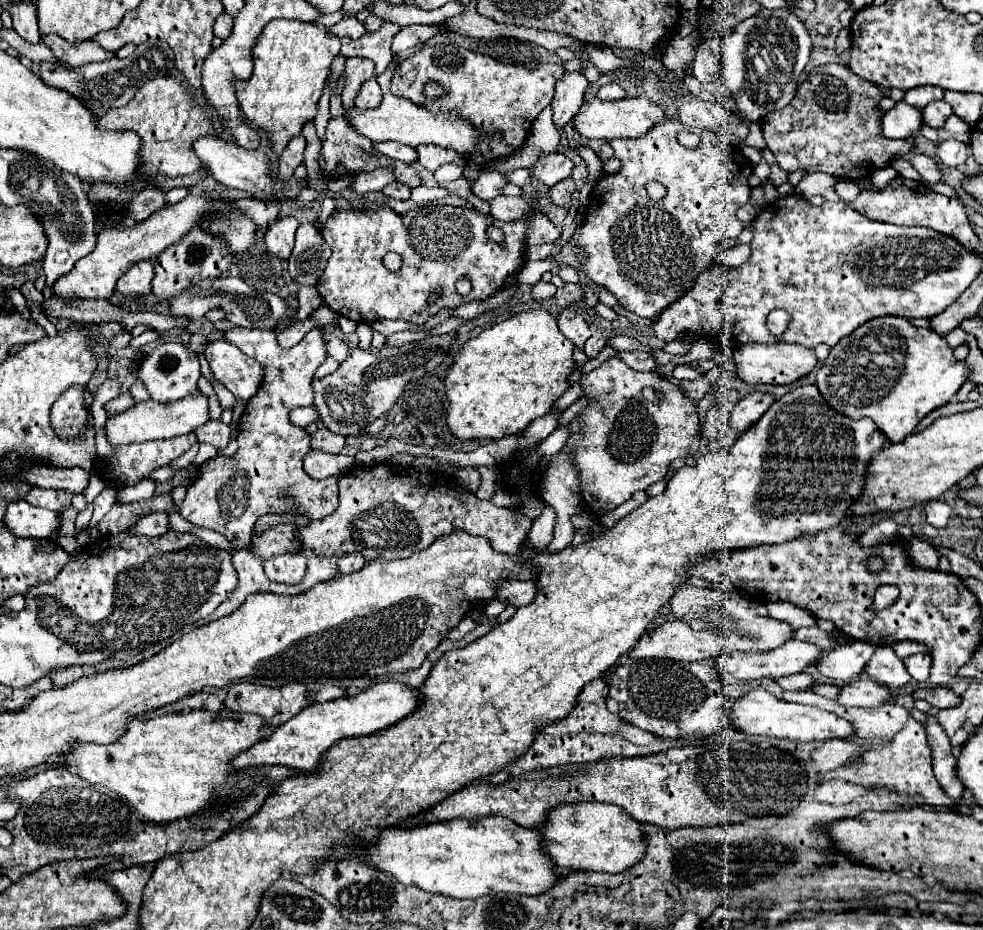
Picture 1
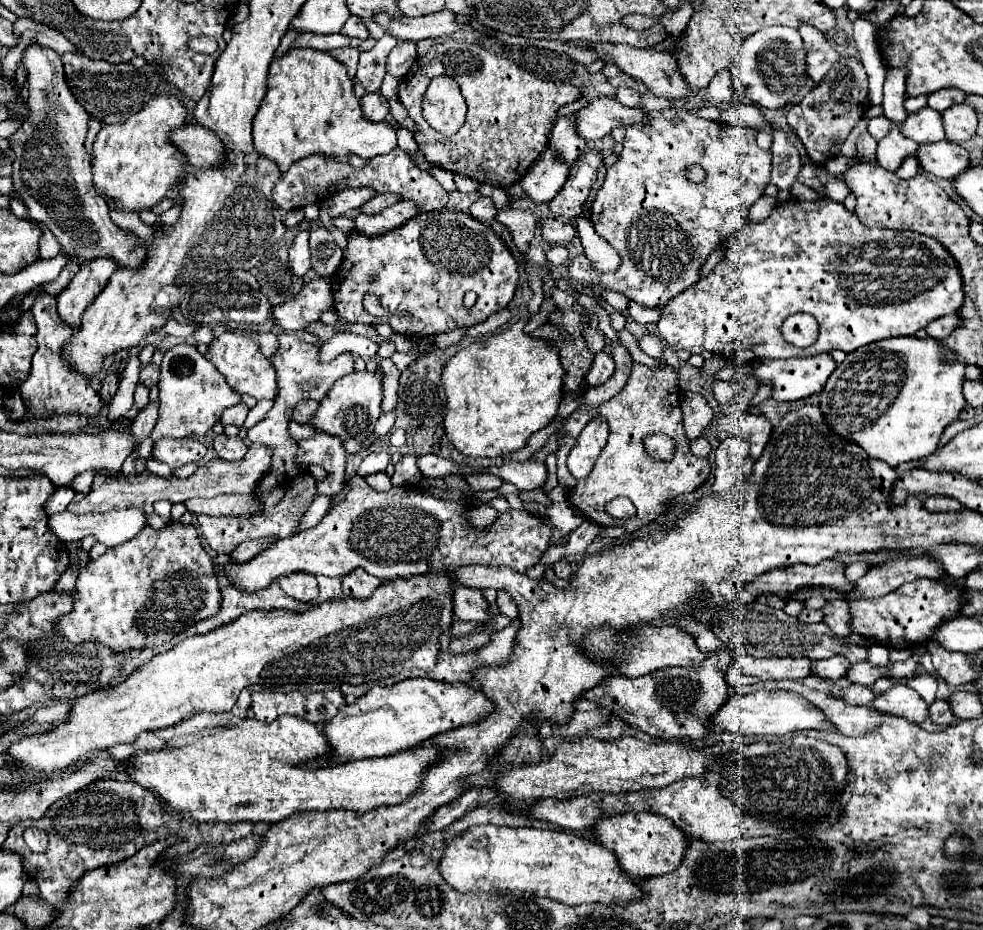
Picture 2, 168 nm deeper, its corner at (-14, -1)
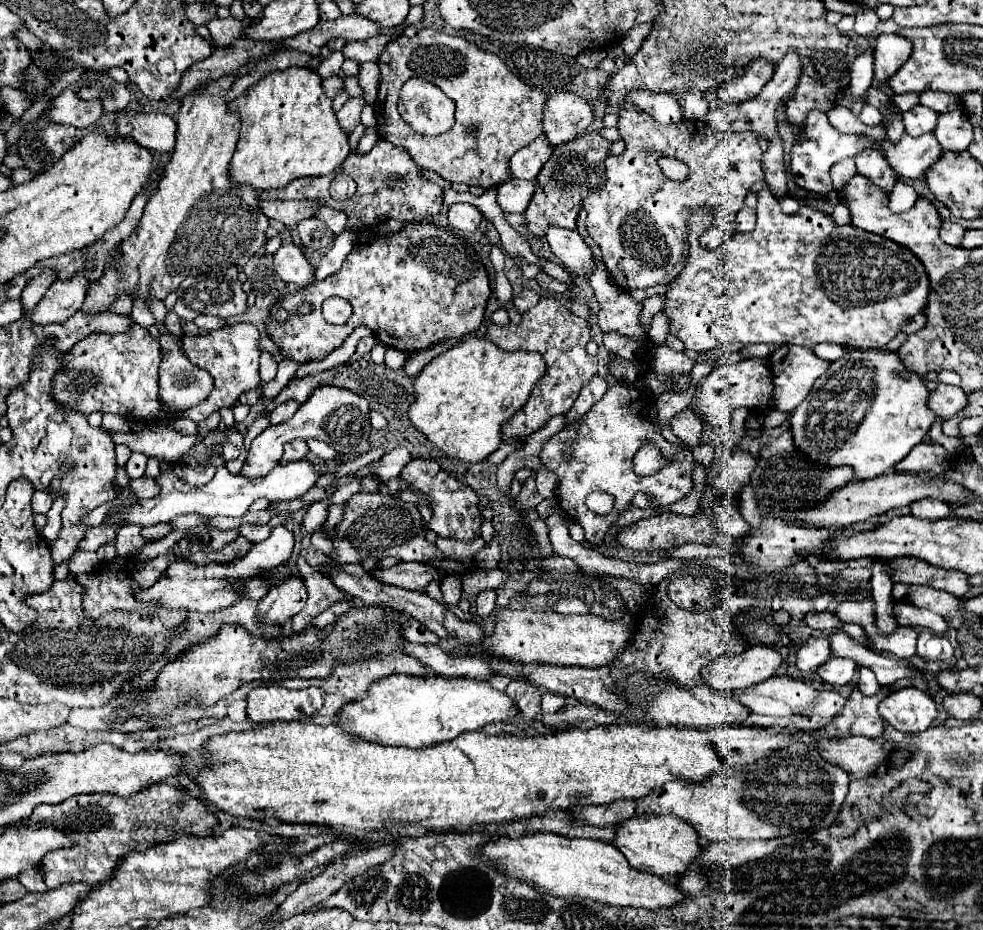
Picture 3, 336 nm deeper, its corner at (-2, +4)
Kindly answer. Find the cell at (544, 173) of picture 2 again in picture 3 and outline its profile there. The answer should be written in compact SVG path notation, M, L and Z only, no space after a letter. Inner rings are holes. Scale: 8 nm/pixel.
M509 179L507 183L497 187L499 207L505 213L523 213L537 189L537 181L525 179Z

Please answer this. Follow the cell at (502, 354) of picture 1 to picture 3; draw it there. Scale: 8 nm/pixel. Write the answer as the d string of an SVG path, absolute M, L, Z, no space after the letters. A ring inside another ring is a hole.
M467 337L461 343L453 345L443 355L435 357L431 363L423 367L423 371L415 377L415 403L409 407L411 423L427 435L441 451L449 457L457 457L465 463L479 463L487 459L493 451L503 443L501 431L503 423L509 421L531 395L535 383L545 375L545 361L539 353L533 351L503 351L493 345L487 337Z

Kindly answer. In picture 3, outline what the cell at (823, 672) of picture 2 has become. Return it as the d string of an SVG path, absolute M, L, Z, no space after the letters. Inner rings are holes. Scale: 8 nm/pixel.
M809 639L797 653L799 671L817 671L829 659L829 647L825 639Z

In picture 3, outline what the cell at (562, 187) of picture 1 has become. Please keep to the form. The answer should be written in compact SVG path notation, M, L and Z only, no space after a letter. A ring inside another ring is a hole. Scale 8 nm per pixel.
M591 131L555 147L551 161L547 161L547 165L543 165L541 173L537 175L535 195L525 211L525 219L531 235L543 237L547 225L551 223L559 227L575 229L575 219L579 215L583 199L603 183L603 161L609 155L609 145L611 143L603 139L597 131Z

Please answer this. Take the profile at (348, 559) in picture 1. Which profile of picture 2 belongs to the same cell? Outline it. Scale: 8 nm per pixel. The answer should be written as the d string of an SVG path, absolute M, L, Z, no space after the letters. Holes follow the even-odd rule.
M353 570L351 574L343 576L343 596L363 600L369 598L371 592L379 588L381 580L375 576L367 576L365 570Z

